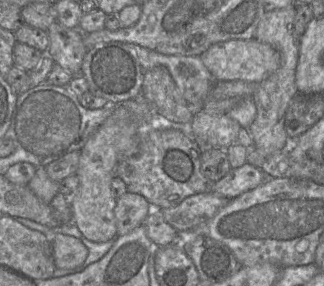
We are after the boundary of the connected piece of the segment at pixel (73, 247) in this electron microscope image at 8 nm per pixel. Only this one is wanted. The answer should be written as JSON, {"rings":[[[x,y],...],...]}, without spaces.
{"rings":[[[58,233],[50,240],[56,268],[73,269],[82,265],[88,256],[87,247],[76,237]]]}

